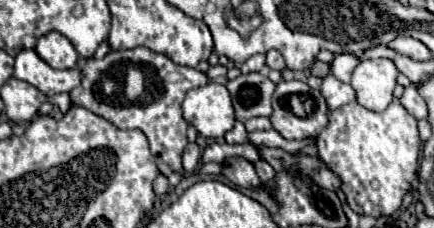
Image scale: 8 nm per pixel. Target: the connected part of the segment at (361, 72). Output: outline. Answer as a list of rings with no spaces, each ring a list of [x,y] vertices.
[[[389,59],[361,61],[351,75],[351,87],[355,89],[357,103],[369,111],[385,111],[393,101],[397,73],[397,67]]]

